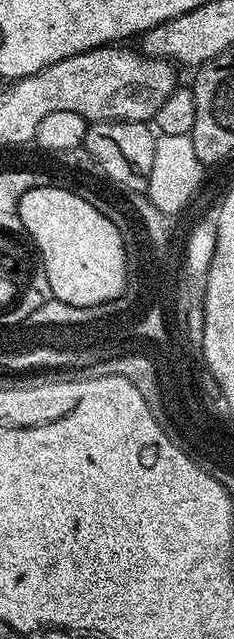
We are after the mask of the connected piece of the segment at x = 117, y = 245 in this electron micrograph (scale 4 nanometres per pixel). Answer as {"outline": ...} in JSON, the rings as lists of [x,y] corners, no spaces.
{"outline":[[[37,185],[20,196],[20,220],[32,235],[44,260],[43,280],[52,288],[51,296],[74,307],[94,307],[118,299],[127,286],[127,255],[118,227],[86,198],[72,197],[71,188],[59,185]]]}

